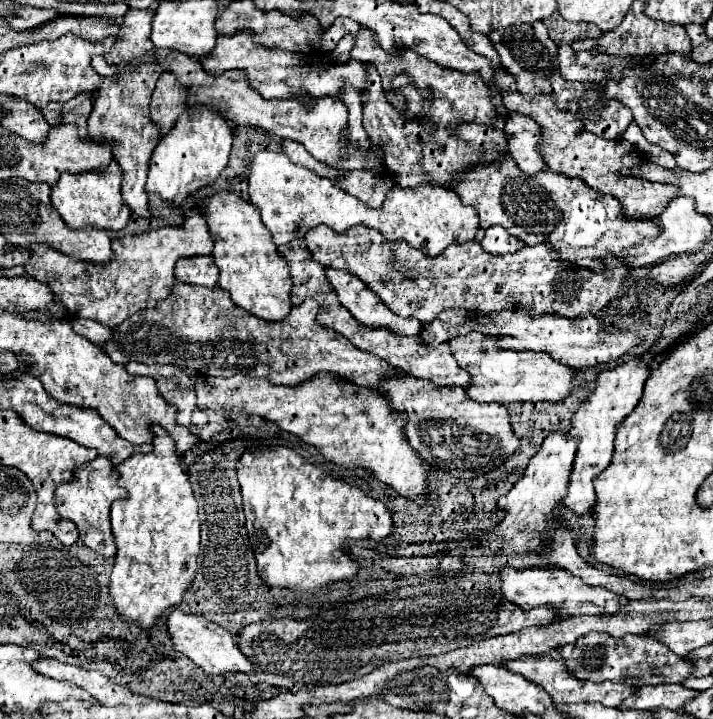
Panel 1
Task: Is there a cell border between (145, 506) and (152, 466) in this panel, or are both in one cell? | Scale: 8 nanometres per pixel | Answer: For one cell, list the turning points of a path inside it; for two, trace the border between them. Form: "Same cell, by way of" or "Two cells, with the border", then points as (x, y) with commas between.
Same cell, by way of (151, 501), (151, 491)

